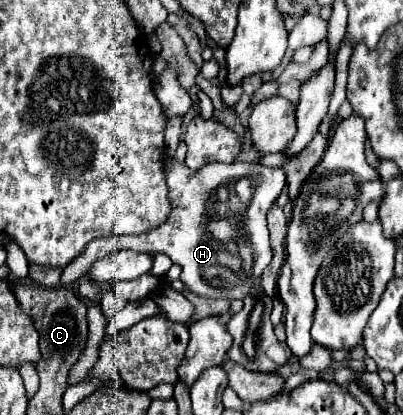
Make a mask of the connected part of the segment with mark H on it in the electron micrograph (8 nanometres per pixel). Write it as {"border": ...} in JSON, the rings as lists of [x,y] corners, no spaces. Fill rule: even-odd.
{"border":[[[173,160],[167,164],[167,188],[169,188],[169,202],[171,202],[171,216],[157,228],[151,228],[143,234],[137,236],[105,236],[105,238],[97,238],[93,242],[89,242],[89,246],[85,248],[85,252],[81,252],[81,256],[77,256],[69,266],[63,268],[61,274],[61,284],[71,284],[77,278],[81,278],[83,274],[87,274],[89,266],[97,260],[103,258],[109,252],[115,250],[131,250],[131,252],[149,252],[149,254],[157,254],[163,252],[167,254],[173,264],[179,264],[183,268],[181,272],[181,280],[183,284],[193,290],[199,296],[205,298],[241,298],[249,294],[249,290],[245,290],[245,284],[253,284],[255,278],[263,272],[263,268],[271,262],[271,248],[269,248],[269,232],[267,232],[267,222],[265,216],[269,212],[269,208],[273,206],[275,198],[281,194],[285,184],[285,172],[283,168],[273,168],[273,166],[265,166],[261,162],[231,162],[231,164],[207,164],[201,170],[193,172],[189,170],[185,164],[175,164]],[[249,176],[255,182],[255,194],[251,198],[251,202],[247,204],[245,212],[239,214],[217,214],[217,192],[219,188],[227,184],[233,184],[237,178]],[[249,248],[251,252],[251,266],[243,264],[243,250]]]}

